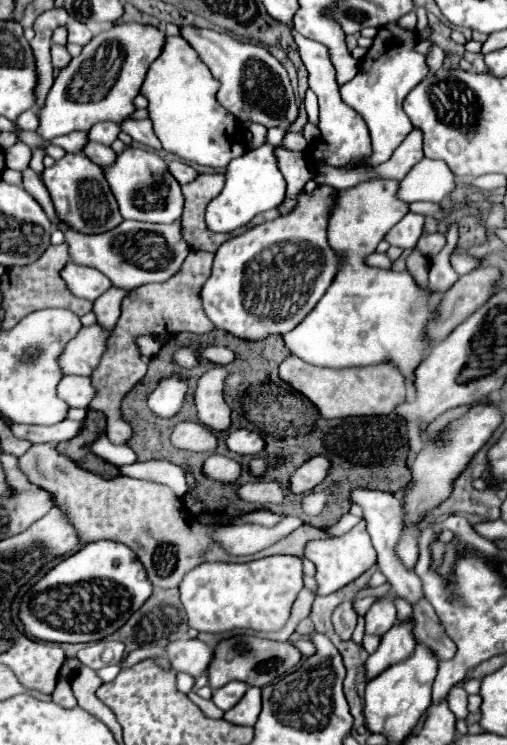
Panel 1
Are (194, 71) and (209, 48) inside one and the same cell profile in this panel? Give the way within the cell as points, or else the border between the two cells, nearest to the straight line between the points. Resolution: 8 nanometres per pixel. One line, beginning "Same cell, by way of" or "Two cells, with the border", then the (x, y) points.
Two cells, with the border (183, 38), (196, 51), (201, 63), (208, 67), (213, 79), (220, 83)

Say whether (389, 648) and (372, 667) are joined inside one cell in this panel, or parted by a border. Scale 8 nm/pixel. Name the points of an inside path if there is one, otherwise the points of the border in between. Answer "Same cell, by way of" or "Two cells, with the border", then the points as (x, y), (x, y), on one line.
Same cell, by way of (382, 657)

